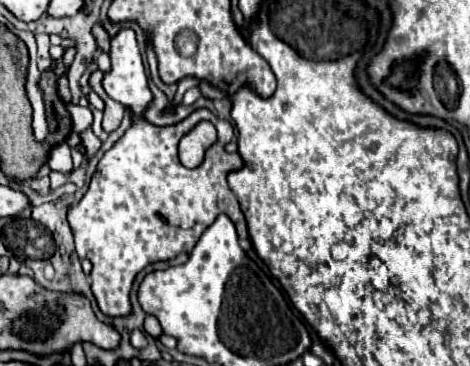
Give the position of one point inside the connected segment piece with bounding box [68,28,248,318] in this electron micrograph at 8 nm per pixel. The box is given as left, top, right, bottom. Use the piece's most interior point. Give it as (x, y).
(119, 226)

